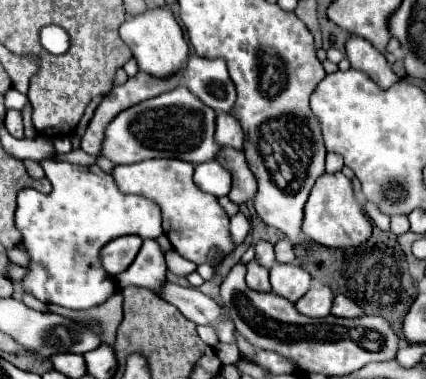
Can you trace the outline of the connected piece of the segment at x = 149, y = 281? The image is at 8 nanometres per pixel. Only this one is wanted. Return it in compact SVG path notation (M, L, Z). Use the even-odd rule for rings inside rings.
M145 239L135 261L123 273L117 275L117 283L121 283L121 287L125 285L147 287L159 295L161 287L167 283L165 275L167 267L159 245L153 239Z

